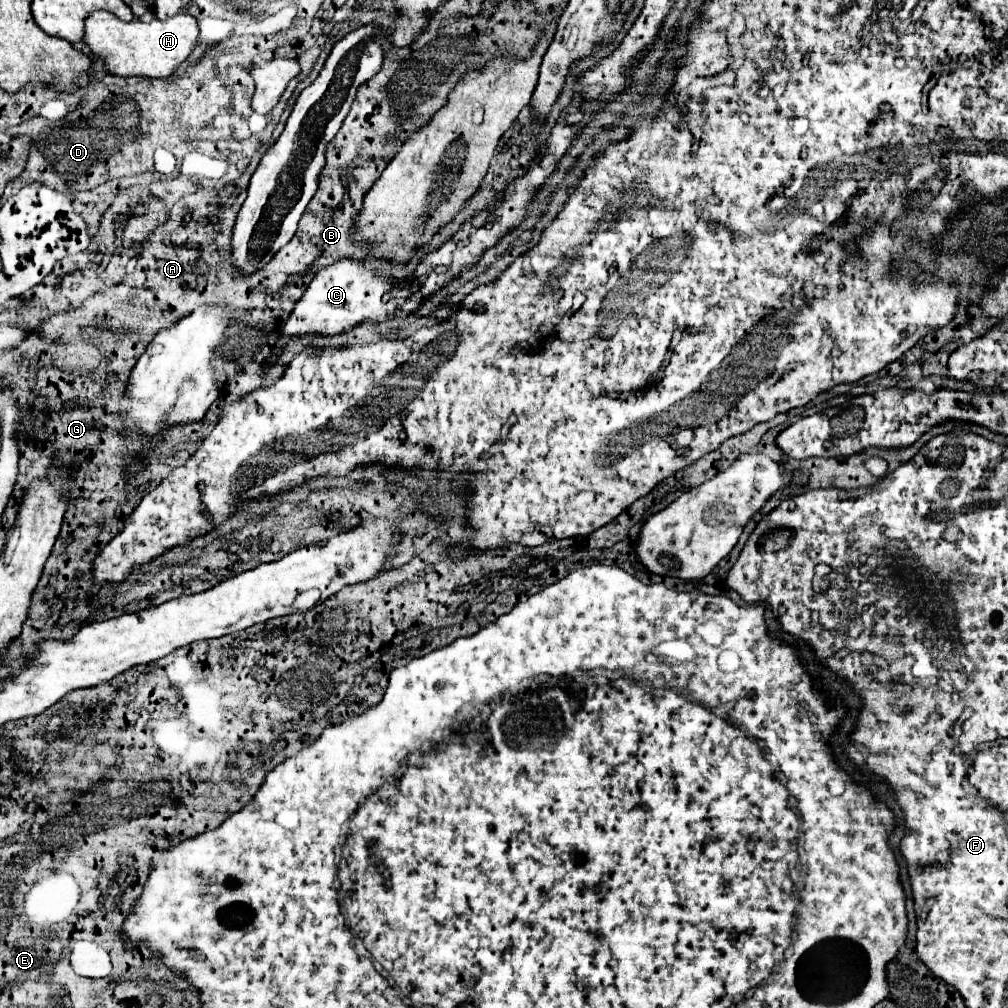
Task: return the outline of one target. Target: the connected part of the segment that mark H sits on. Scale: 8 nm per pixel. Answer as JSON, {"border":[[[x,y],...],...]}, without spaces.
{"border":[[[94,10],[84,22],[84,44],[90,52],[104,62],[104,68],[112,76],[148,76],[168,78],[178,64],[182,64],[198,38],[198,22],[188,14],[176,14],[166,20],[154,18],[152,22],[122,22],[108,10]]]}

